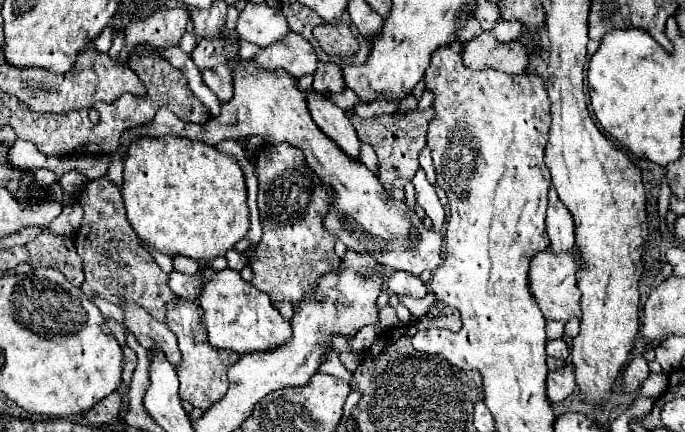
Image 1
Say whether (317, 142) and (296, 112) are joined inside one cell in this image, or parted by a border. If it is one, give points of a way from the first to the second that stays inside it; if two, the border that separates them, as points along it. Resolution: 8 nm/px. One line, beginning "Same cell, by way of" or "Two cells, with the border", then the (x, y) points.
Same cell, by way of (316, 141), (299, 133)

